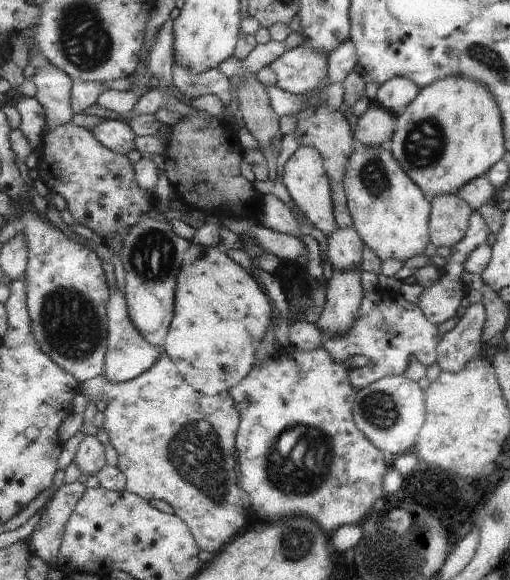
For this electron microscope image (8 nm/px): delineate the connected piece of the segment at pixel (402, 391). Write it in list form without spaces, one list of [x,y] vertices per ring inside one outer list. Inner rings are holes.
[[[403,375],[384,377],[366,388],[357,391],[354,405],[356,426],[380,450],[392,454],[405,454],[408,448],[416,445],[418,434],[427,417],[427,398],[424,389],[418,383]]]

